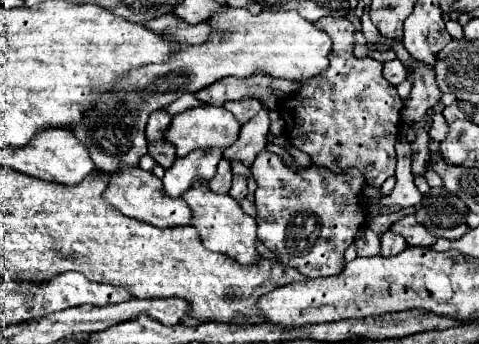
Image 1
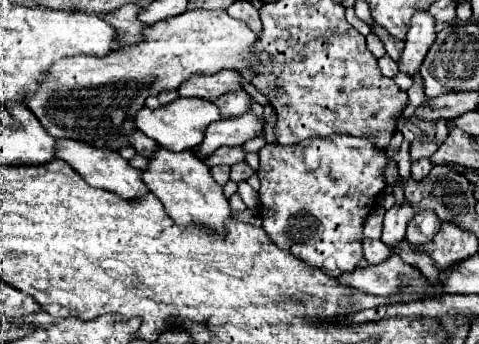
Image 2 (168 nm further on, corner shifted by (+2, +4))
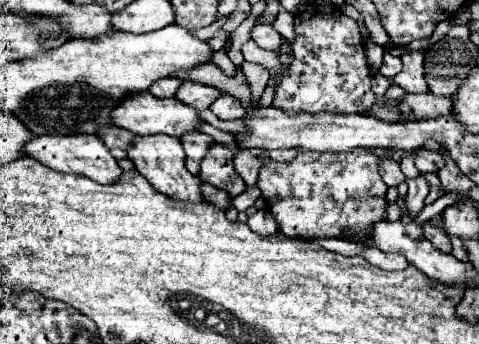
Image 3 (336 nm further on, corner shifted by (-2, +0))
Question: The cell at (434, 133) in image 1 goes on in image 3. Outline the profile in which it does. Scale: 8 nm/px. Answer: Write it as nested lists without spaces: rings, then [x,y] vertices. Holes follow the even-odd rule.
[[[406,154],[406,156],[402,158],[400,168],[402,168],[402,172],[406,174],[406,178],[418,178],[418,176],[420,176],[420,172],[418,172],[416,166],[414,166],[414,158],[412,154]]]

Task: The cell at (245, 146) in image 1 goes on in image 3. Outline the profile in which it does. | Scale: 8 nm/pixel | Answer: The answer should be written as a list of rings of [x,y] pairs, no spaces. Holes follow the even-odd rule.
[[[196,130],[192,134],[184,134],[182,144],[186,150],[186,168],[198,176],[200,174],[200,162],[208,154],[208,150],[214,146],[214,138]]]

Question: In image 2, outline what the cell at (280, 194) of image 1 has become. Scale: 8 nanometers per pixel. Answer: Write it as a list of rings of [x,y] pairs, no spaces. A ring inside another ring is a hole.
[[[334,134],[330,138],[308,138],[302,140],[294,146],[278,146],[278,144],[264,144],[258,152],[260,156],[260,168],[258,168],[258,178],[260,178],[260,216],[262,216],[262,228],[266,230],[266,234],[270,234],[272,242],[276,242],[276,246],[282,246],[284,250],[290,250],[294,256],[302,258],[306,264],[320,268],[324,274],[330,274],[334,278],[352,272],[354,266],[358,264],[358,260],[362,258],[362,228],[364,228],[364,220],[366,216],[374,210],[374,198],[378,204],[378,196],[382,194],[382,190],[386,188],[384,182],[384,170],[390,162],[390,158],[386,156],[386,150],[376,148],[370,140],[366,138],[356,138],[356,136],[342,136],[342,134]]]

